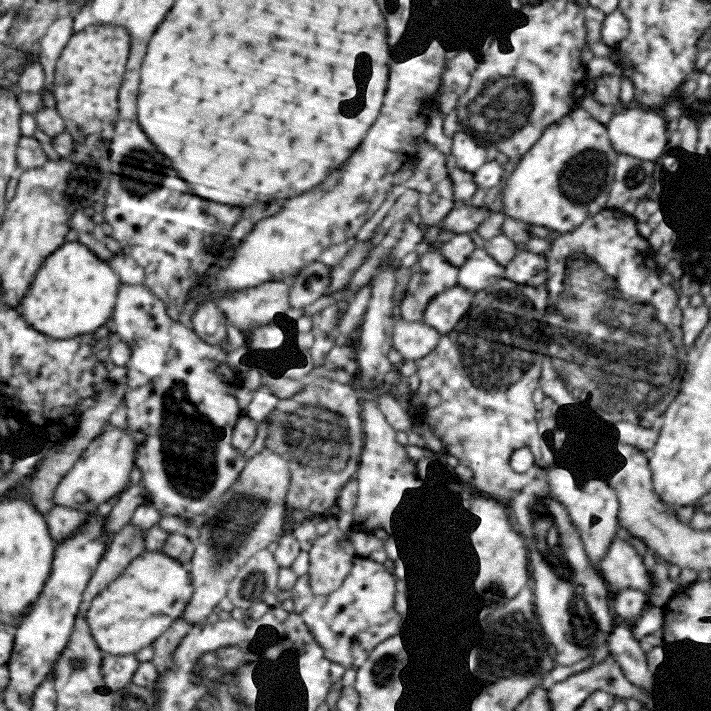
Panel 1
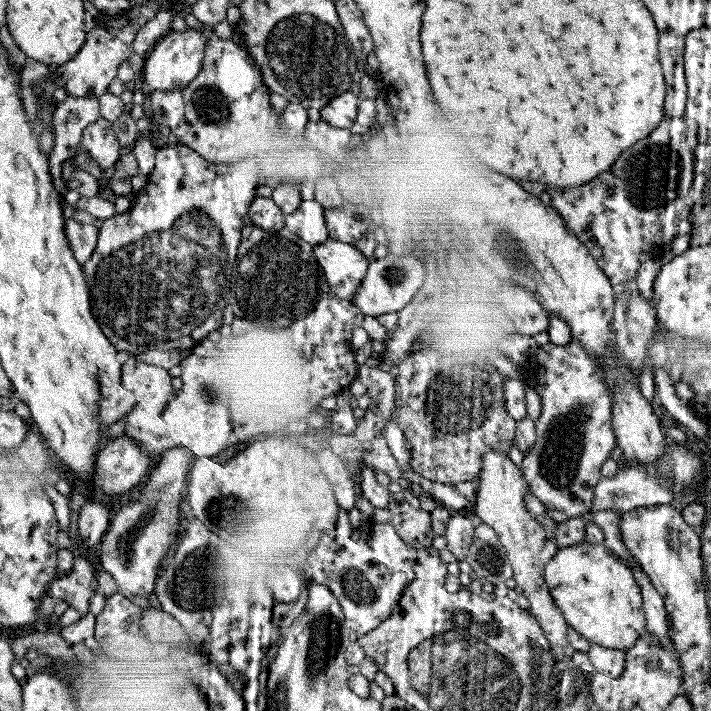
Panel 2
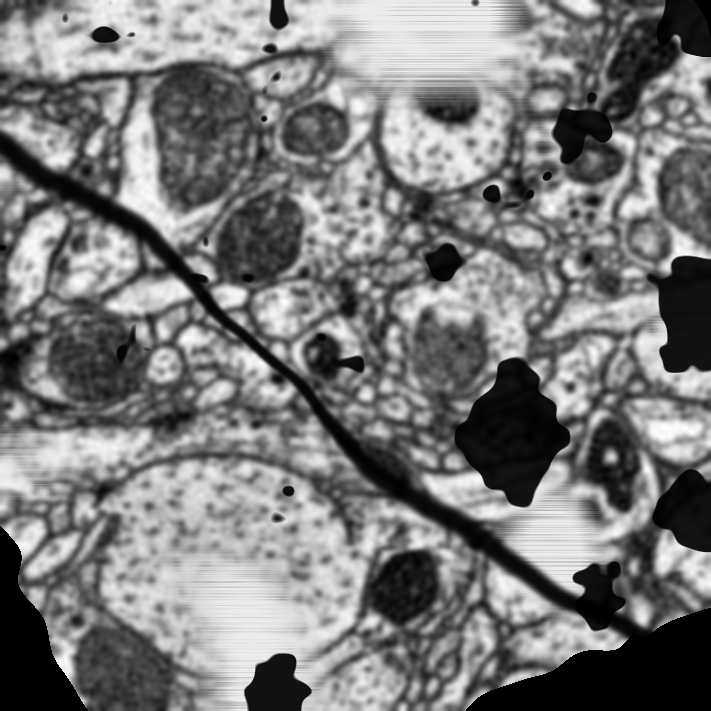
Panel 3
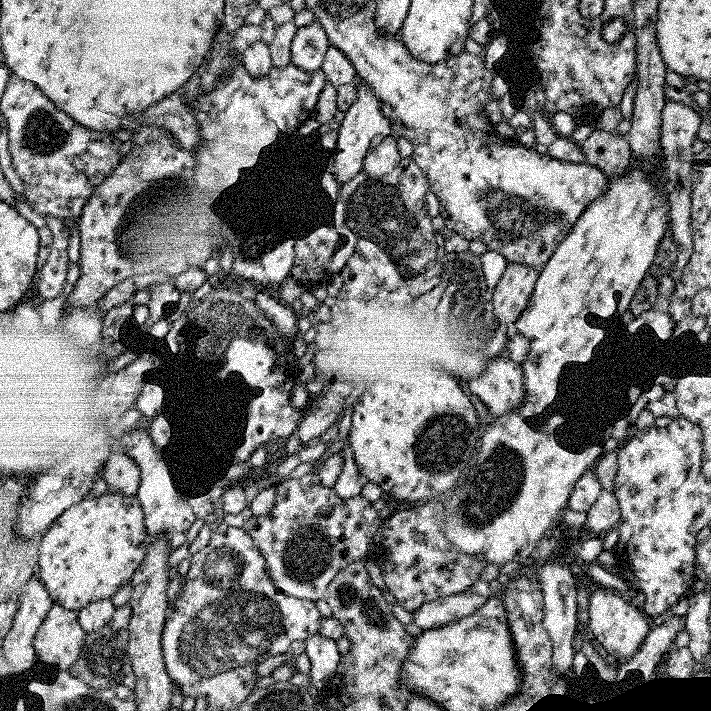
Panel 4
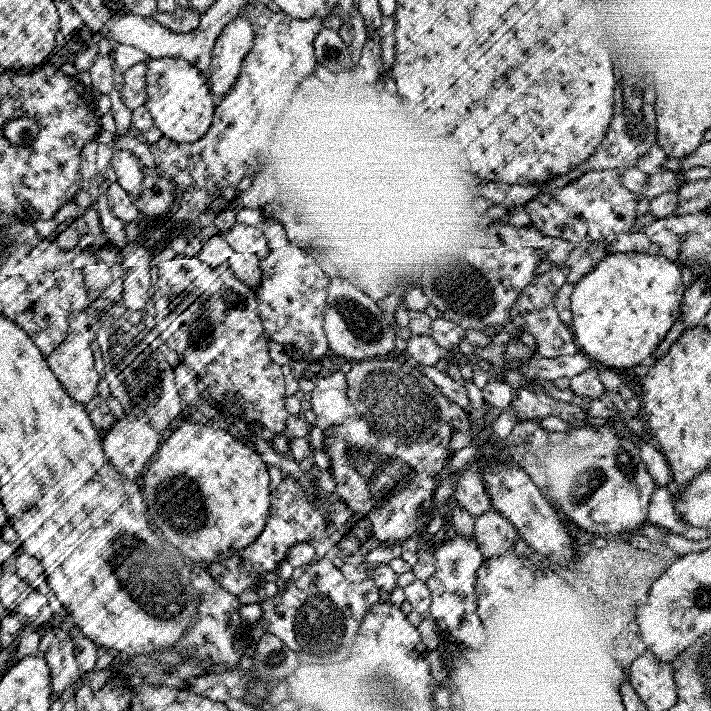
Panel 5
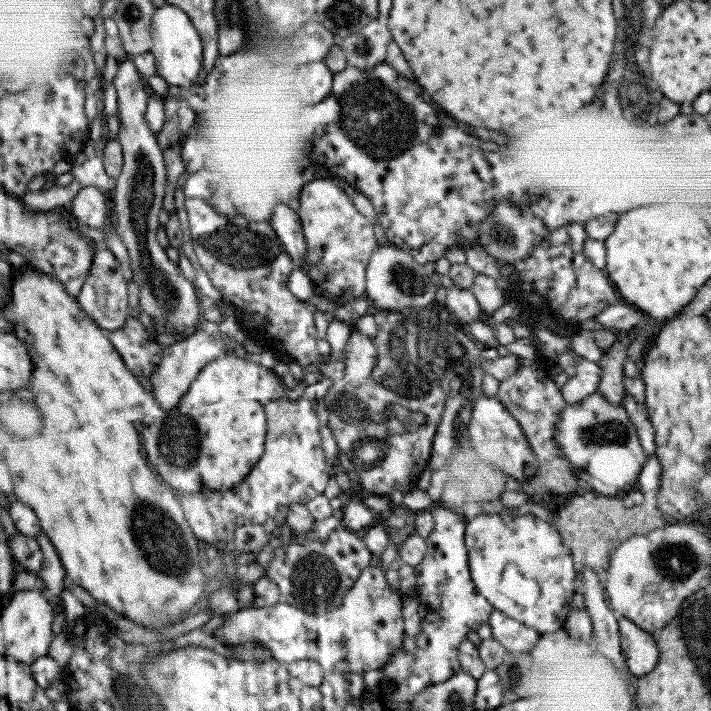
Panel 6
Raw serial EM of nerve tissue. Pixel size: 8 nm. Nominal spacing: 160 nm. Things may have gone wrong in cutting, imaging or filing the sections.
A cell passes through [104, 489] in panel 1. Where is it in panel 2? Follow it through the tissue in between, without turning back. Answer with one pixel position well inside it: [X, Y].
[524, 242]

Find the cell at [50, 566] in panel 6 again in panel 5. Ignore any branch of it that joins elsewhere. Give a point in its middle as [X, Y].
[60, 656]

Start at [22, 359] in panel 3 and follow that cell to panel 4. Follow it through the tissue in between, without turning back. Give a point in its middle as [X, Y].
[522, 204]

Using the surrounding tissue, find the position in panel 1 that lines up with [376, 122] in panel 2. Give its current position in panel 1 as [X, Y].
[421, 163]

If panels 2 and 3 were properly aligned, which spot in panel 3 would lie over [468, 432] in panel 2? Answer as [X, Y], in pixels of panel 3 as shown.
[485, 328]

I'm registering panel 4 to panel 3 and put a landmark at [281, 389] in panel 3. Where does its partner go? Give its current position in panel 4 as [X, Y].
[231, 138]

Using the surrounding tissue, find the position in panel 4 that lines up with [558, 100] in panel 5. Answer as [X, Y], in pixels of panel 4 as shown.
[62, 31]

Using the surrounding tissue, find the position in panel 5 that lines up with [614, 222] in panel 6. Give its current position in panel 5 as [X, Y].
[577, 271]

